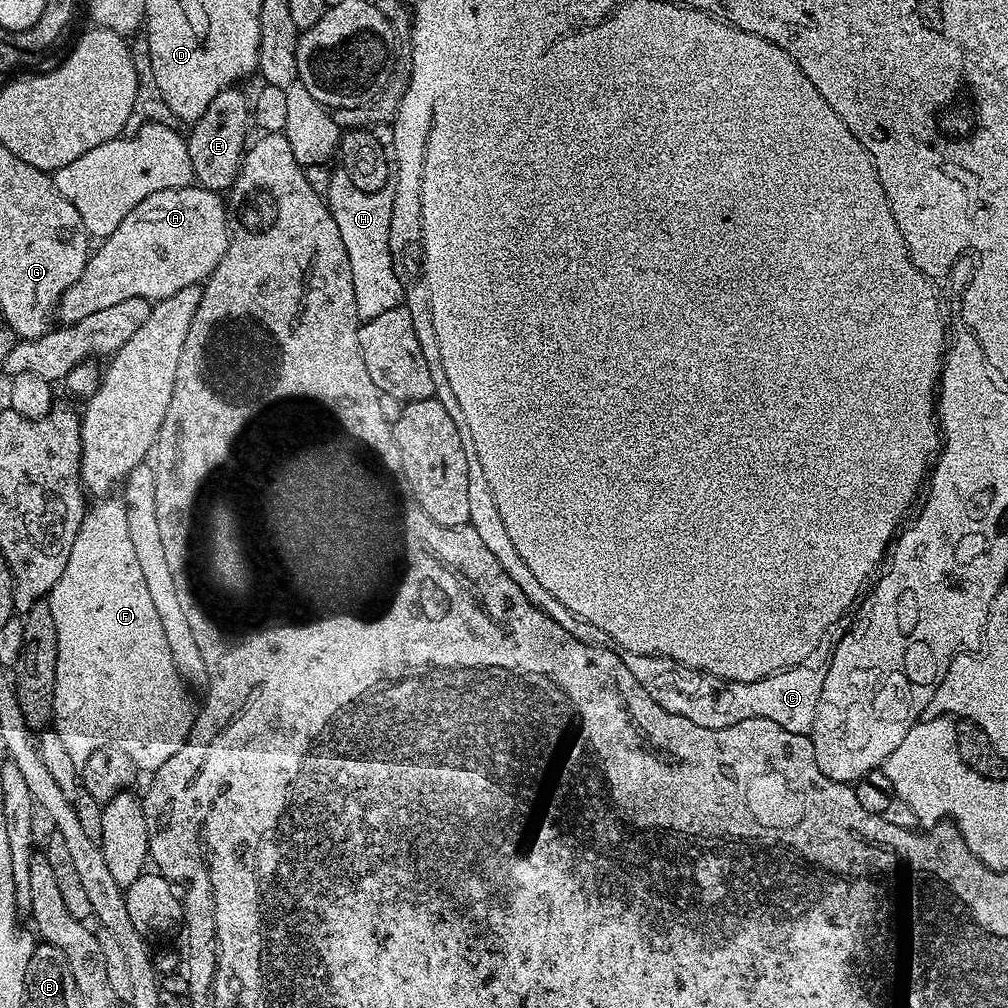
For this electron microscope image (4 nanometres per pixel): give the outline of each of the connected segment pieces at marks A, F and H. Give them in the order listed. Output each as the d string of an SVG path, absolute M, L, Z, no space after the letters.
M191 184L176 190L160 190L150 194L126 214L114 234L103 237L101 244L104 245L89 255L78 282L74 282L74 286L70 286L70 290L66 290L57 302L55 319L64 326L82 322L82 318L89 314L98 314L98 310L126 302L126 298L146 298L153 302L165 300L170 298L170 294L178 294L178 290L186 290L186 286L207 281L218 262L222 262L228 253L229 235L228 208L219 193Z
M112 494L107 498L100 498L95 501L96 504L87 509L84 514L84 521L80 524L78 534L74 538L74 547L70 549L70 558L66 562L66 570L62 570L62 578L58 578L58 582L54 586L54 590L48 593L46 602L50 606L50 614L54 614L54 630L58 630L58 666L56 667L56 681L54 682L54 702L52 703L52 724L54 731L58 734L58 738L62 738L62 743L66 745L66 750L70 753L70 758L78 766L83 766L90 754L94 754L94 750L99 748L117 748L122 754L130 754L130 758L134 758L137 769L142 773L151 774L158 769L167 765L170 758L174 758L174 754L184 751L184 743L188 741L188 735L192 733L194 727L194 708L192 712L192 700L188 697L190 691L189 685L186 683L180 671L176 668L174 662L174 654L170 654L170 642L166 642L166 630L162 630L162 618L158 618L158 610L154 606L154 598L150 598L150 590L146 586L146 578L142 578L142 566L138 566L138 554L134 546L134 538L132 537L132 521L128 518L128 505L124 503L119 495Z
M343 170L331 173L332 181L326 195L328 209L342 234L346 254L354 274L354 306L361 321L378 318L386 310L394 310L404 304L402 282L394 274L394 262L388 249L390 214L394 206L392 192L366 193L352 183L350 174Z

